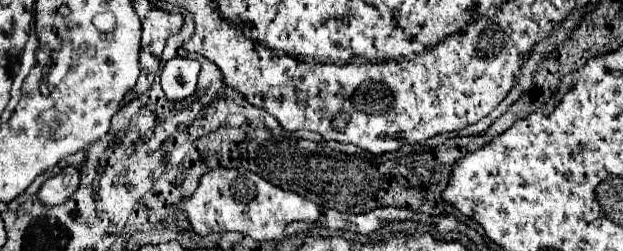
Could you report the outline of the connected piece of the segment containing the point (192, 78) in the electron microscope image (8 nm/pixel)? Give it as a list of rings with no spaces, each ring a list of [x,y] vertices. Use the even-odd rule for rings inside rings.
[[[171,58],[161,70],[161,88],[169,100],[183,100],[195,92],[199,62],[191,58]]]

